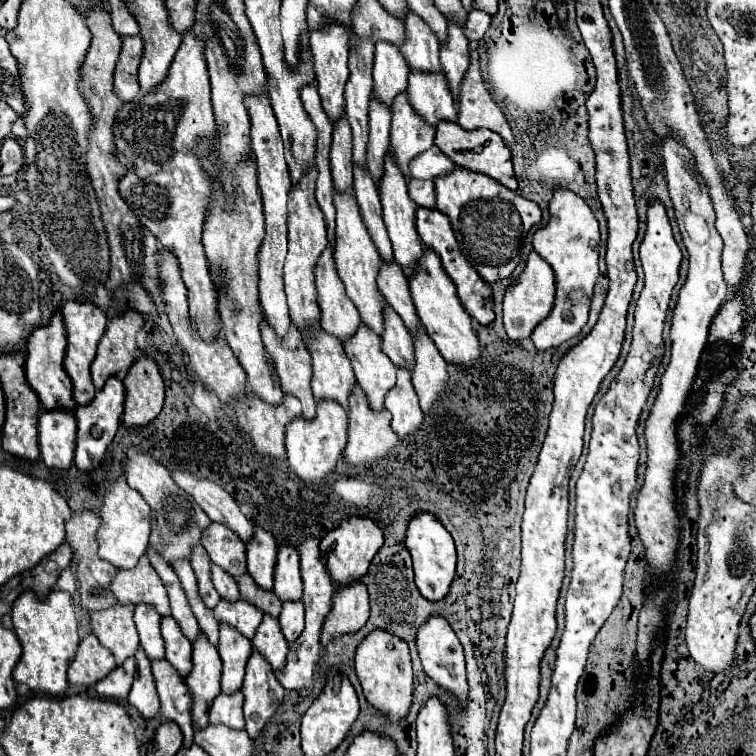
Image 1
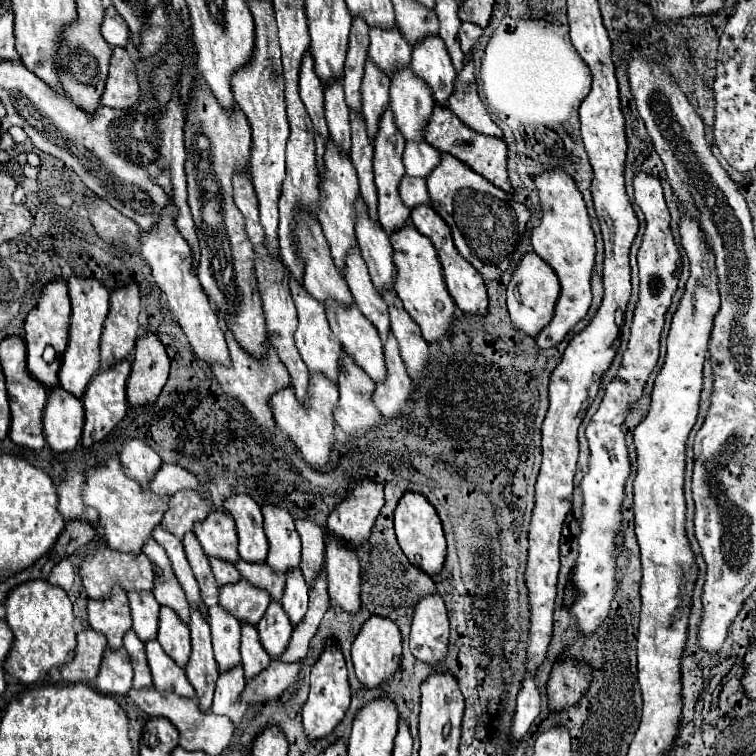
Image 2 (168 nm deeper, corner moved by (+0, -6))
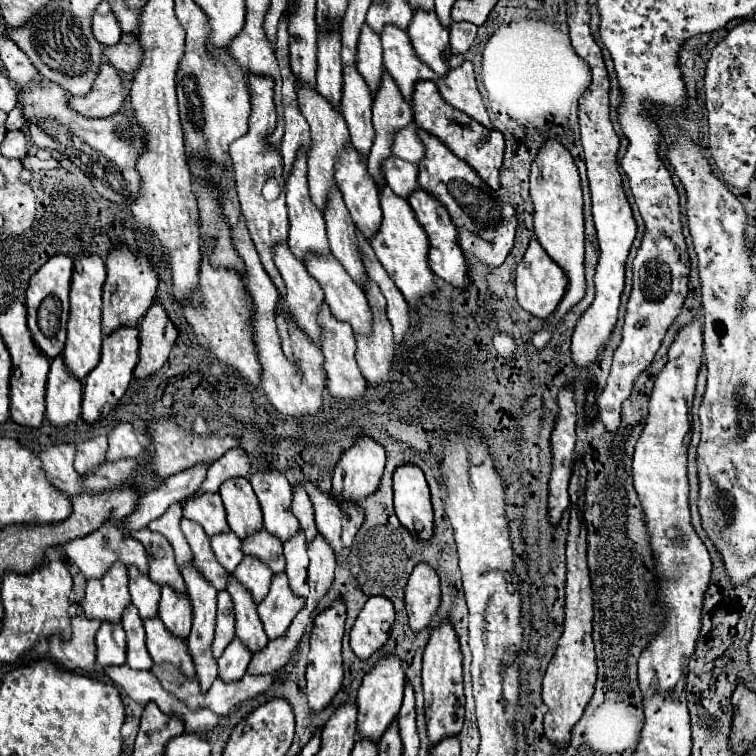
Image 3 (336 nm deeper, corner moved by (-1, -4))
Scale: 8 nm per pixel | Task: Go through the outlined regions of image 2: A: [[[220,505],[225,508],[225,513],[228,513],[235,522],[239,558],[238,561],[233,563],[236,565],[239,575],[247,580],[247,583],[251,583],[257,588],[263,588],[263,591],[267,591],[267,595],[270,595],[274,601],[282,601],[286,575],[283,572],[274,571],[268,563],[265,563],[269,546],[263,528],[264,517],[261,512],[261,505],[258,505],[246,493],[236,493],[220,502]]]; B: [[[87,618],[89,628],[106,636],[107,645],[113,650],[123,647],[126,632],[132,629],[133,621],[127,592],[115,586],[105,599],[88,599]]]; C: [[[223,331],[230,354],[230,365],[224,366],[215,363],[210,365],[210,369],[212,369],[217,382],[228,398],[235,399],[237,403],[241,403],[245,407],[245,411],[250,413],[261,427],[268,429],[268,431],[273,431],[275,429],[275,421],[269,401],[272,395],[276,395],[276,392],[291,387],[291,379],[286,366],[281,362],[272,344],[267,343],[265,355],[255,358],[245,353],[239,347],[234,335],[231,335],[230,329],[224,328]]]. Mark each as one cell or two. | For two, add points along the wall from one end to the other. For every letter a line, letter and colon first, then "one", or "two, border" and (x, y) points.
A: two, border (239, 558), (241, 557), (247, 562), (264, 563)
B: one
C: one

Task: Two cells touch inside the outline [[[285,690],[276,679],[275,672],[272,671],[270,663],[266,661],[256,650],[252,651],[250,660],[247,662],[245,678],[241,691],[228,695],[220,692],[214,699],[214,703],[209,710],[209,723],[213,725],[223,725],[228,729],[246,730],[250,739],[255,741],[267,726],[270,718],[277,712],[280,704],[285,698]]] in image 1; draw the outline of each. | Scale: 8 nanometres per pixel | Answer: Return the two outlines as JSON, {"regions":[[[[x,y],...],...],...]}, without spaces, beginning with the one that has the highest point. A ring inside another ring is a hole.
{"regions":[[[[256,650],[247,662],[245,678],[241,687],[245,730],[255,741],[277,712],[285,698],[285,690],[276,679],[270,663]]],[[[242,691],[228,695],[220,692],[214,699],[214,703],[209,710],[209,723],[213,725],[223,725],[228,729],[244,730],[245,717],[243,713]]]]}

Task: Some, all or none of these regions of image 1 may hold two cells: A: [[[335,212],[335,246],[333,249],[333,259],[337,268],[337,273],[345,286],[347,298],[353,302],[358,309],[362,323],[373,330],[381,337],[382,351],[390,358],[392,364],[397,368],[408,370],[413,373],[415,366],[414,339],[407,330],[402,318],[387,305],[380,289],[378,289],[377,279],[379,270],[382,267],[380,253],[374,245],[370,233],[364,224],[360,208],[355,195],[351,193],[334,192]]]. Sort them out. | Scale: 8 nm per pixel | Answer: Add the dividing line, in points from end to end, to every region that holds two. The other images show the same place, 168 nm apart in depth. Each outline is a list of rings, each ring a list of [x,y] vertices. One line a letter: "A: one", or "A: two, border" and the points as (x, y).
A: two, border (386, 304), (382, 315), (384, 328), (381, 336)

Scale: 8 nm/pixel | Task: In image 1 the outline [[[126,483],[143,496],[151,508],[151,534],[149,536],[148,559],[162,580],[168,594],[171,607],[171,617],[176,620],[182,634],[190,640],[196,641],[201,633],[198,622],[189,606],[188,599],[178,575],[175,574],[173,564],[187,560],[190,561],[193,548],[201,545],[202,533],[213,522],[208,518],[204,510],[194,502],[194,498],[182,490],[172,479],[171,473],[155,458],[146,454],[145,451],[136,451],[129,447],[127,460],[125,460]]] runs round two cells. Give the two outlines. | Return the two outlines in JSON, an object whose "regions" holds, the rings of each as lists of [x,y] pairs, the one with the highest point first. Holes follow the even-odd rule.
{"regions":[[[[129,447],[125,460],[125,477],[128,486],[140,493],[151,508],[149,547],[170,567],[178,561],[190,561],[193,548],[201,545],[202,533],[213,523],[211,518],[208,518],[190,494],[174,482],[166,467],[145,451],[136,451],[134,447]]],[[[147,548],[147,555],[168,594],[171,617],[176,620],[178,627],[182,630],[182,634],[190,642],[196,641],[201,631],[189,606],[188,599],[186,599],[184,589],[182,589],[182,585],[179,582],[178,575],[175,574],[173,567],[170,567],[154,549]]]]}

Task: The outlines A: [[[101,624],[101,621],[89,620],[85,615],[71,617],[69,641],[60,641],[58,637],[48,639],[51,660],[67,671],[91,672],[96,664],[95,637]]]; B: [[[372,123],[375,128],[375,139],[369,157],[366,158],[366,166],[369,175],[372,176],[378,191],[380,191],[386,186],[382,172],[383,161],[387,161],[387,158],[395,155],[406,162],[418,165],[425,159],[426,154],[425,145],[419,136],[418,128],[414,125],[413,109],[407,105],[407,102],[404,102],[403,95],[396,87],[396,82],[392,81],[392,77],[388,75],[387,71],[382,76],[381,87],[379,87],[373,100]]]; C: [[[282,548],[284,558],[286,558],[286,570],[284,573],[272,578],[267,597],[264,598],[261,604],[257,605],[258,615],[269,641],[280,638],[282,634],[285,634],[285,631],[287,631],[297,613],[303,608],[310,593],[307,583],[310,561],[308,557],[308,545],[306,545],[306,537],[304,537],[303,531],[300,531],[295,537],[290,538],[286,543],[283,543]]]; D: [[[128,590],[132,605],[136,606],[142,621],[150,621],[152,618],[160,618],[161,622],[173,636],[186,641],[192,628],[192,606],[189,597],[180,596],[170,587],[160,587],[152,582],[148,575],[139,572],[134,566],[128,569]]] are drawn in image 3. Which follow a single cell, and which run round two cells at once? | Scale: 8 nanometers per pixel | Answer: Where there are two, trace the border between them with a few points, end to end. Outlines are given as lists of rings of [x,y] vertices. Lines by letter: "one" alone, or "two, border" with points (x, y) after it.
A: one
B: two, border (413, 123), (401, 128), (394, 135), (392, 147), (394, 154)
C: two, border (283, 573), (286, 575), (290, 590), (296, 596), (305, 599)
D: two, border (161, 587), (157, 606), (158, 616)

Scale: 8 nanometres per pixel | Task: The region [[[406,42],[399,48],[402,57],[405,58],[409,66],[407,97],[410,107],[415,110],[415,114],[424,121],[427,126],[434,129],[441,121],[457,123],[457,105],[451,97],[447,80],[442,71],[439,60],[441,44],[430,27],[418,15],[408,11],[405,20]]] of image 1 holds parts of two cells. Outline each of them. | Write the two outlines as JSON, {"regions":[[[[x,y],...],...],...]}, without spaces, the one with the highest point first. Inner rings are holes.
{"regions":[[[[408,11],[405,20],[406,42],[399,48],[409,70],[437,74],[442,71],[439,60],[441,44],[430,27],[418,15]]],[[[443,71],[437,74],[409,72],[407,97],[410,107],[427,126],[435,129],[441,121],[457,123],[457,105]]]]}

